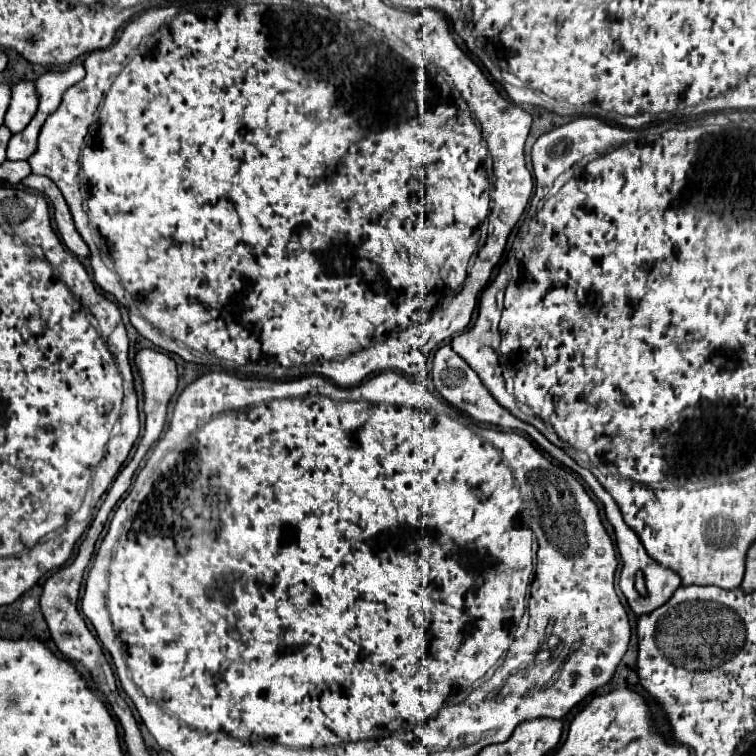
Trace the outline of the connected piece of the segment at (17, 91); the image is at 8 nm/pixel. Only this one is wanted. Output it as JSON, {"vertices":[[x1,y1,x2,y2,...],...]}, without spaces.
{"vertices":[[21,81,13,87,11,91,11,107,7,109,7,119,5,125,13,131,19,133,27,127,31,117,35,115,39,107,39,95,35,95,35,81]]}

